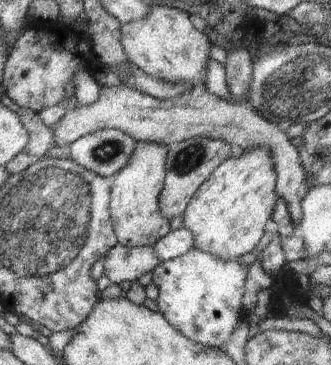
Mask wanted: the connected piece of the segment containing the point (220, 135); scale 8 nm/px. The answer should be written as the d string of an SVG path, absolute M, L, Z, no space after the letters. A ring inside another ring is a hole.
M123 85L100 86L98 99L90 104L78 103L72 98L68 111L61 119L49 127L54 136L54 144L71 144L86 134L103 129L122 130L136 141L159 141L164 145L187 139L207 137L228 142L239 152L266 147L270 152L276 174L275 190L287 203L292 223L299 228L303 218L301 201L310 189L304 166L301 164L298 148L291 143L285 132L277 124L268 121L255 112L249 103L230 103L209 93L206 87L195 87L190 93L175 95L170 99L158 99L131 87Z

